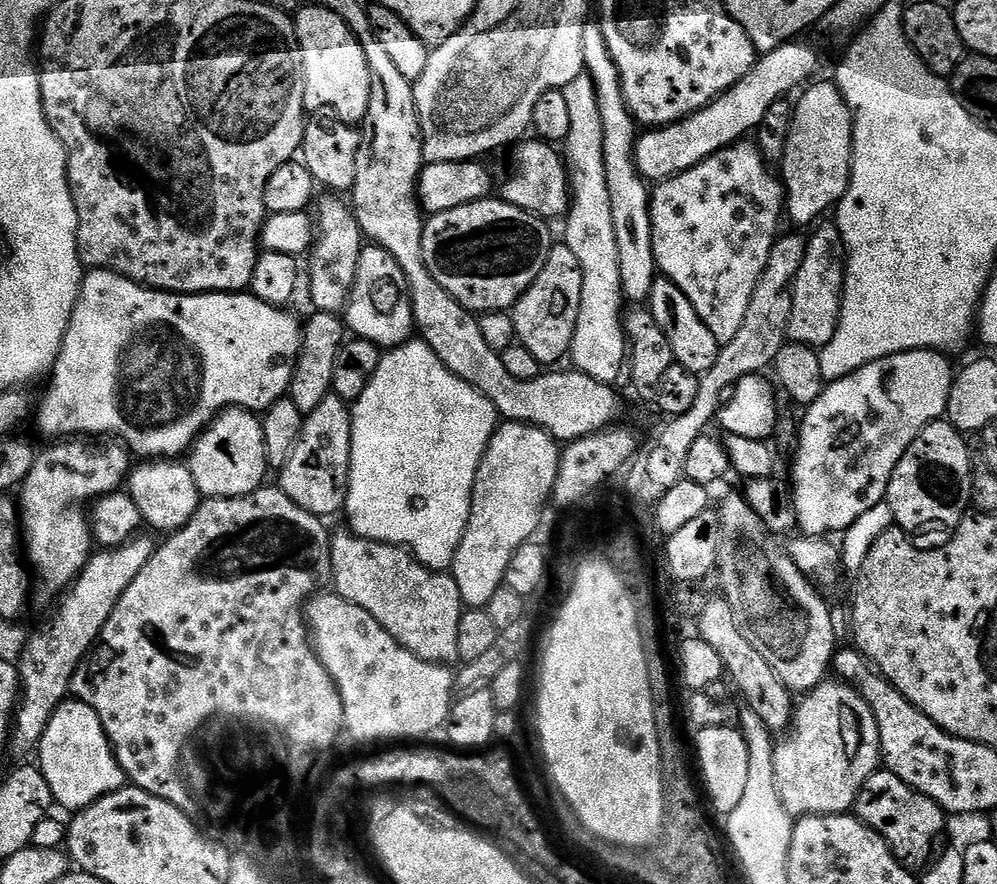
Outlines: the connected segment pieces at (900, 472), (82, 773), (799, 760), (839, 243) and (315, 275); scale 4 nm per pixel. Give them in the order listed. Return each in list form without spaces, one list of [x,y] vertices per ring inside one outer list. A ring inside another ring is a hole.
[[[947,419],[934,420],[920,431],[918,438],[908,447],[894,470],[886,503],[892,511],[895,527],[901,528],[905,534],[911,534],[912,544],[916,548],[942,547],[946,542],[946,534],[955,532],[969,511],[972,502],[974,457],[968,453],[968,444],[964,440],[967,439]]]
[[[69,698],[60,704],[56,713],[48,720],[46,730],[40,739],[39,756],[38,767],[46,778],[46,786],[50,786],[53,801],[57,805],[69,808],[69,813],[75,814],[83,808],[89,808],[94,802],[98,802],[98,798],[125,787],[125,774],[116,761],[116,755],[112,753],[112,747],[98,714],[90,706],[75,698]]]
[[[825,679],[801,700],[794,708],[790,734],[774,750],[778,798],[794,818],[839,816],[855,805],[866,778],[881,767],[878,726],[870,706],[839,679]]]
[[[835,223],[823,224],[815,229],[817,232],[813,236],[807,237],[806,258],[791,286],[792,309],[788,323],[788,340],[791,343],[805,344],[817,350],[834,338],[836,328],[840,325],[840,303],[844,300],[846,271],[846,253],[840,231]]]
[[[332,194],[324,195],[328,196],[320,196],[314,204],[314,243],[307,257],[306,284],[308,280],[308,296],[315,311],[340,314],[348,307],[348,296],[358,270],[362,233],[351,207],[340,201],[343,199]]]

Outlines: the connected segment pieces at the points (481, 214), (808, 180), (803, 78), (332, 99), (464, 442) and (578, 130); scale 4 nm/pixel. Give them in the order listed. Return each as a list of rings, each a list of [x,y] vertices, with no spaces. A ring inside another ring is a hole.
[[[485,198],[483,200],[475,200],[466,206],[458,206],[454,210],[446,210],[438,212],[427,217],[424,225],[424,233],[422,234],[422,258],[426,270],[430,270],[430,274],[434,278],[434,282],[438,282],[438,286],[442,286],[442,290],[446,290],[446,294],[450,294],[459,302],[467,312],[473,314],[483,314],[486,312],[508,312],[518,302],[518,298],[522,298],[522,294],[534,282],[534,278],[538,278],[538,274],[542,274],[542,266],[546,266],[546,258],[548,252],[554,243],[553,237],[548,237],[549,225],[545,223],[539,216],[532,216],[526,210],[522,210],[518,206],[508,204],[502,198]]]
[[[809,83],[799,93],[800,101],[795,101],[782,161],[786,216],[796,224],[815,225],[823,212],[831,213],[846,194],[852,177],[852,112],[835,83],[816,83]]]
[[[800,43],[780,44],[773,52],[763,53],[763,56],[757,59],[755,68],[749,70],[741,80],[734,82],[734,86],[730,86],[730,90],[726,90],[718,99],[710,101],[693,116],[687,116],[676,124],[656,126],[645,131],[648,133],[645,136],[643,133],[637,139],[634,151],[636,169],[644,180],[669,180],[672,176],[698,166],[698,162],[710,158],[710,154],[741,143],[747,137],[744,136],[747,132],[755,133],[774,102],[791,97],[792,91],[795,93],[815,77],[812,75],[820,64],[820,56],[814,45]]]
[[[315,6],[301,7],[294,16],[298,59],[302,65],[305,105],[321,104],[343,124],[359,125],[370,100],[370,72],[364,46],[338,12]]]
[[[419,338],[385,351],[366,390],[351,405],[352,461],[348,475],[347,527],[355,535],[406,548],[432,572],[451,569],[470,518],[472,487],[484,451],[498,427],[496,408],[458,378]]]
[[[587,73],[574,78],[560,91],[569,111],[570,129],[562,142],[562,155],[568,171],[571,198],[562,240],[577,255],[582,267],[582,304],[568,356],[577,371],[604,384],[614,384],[627,361],[627,336],[624,335],[622,321],[624,299],[610,213],[610,190],[606,185],[601,114],[593,80]]]

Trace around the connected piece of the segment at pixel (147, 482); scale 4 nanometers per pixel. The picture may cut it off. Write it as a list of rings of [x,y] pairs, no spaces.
[[[156,458],[151,462],[140,462],[131,469],[126,481],[126,491],[142,514],[147,527],[157,528],[163,534],[171,534],[184,528],[198,510],[202,499],[194,474],[190,474],[187,463],[172,458]]]

